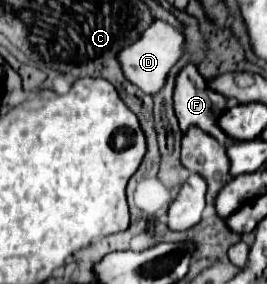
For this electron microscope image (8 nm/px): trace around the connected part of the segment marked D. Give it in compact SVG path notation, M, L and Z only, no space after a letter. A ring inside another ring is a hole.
M156 21L154 25L150 25L142 33L138 43L122 49L118 59L120 59L120 65L122 65L122 71L124 71L126 79L130 79L142 91L154 95L166 85L166 77L168 77L170 69L184 57L184 53L186 53L186 37L184 37L184 33L180 29L176 29L176 27L172 27L166 21Z

